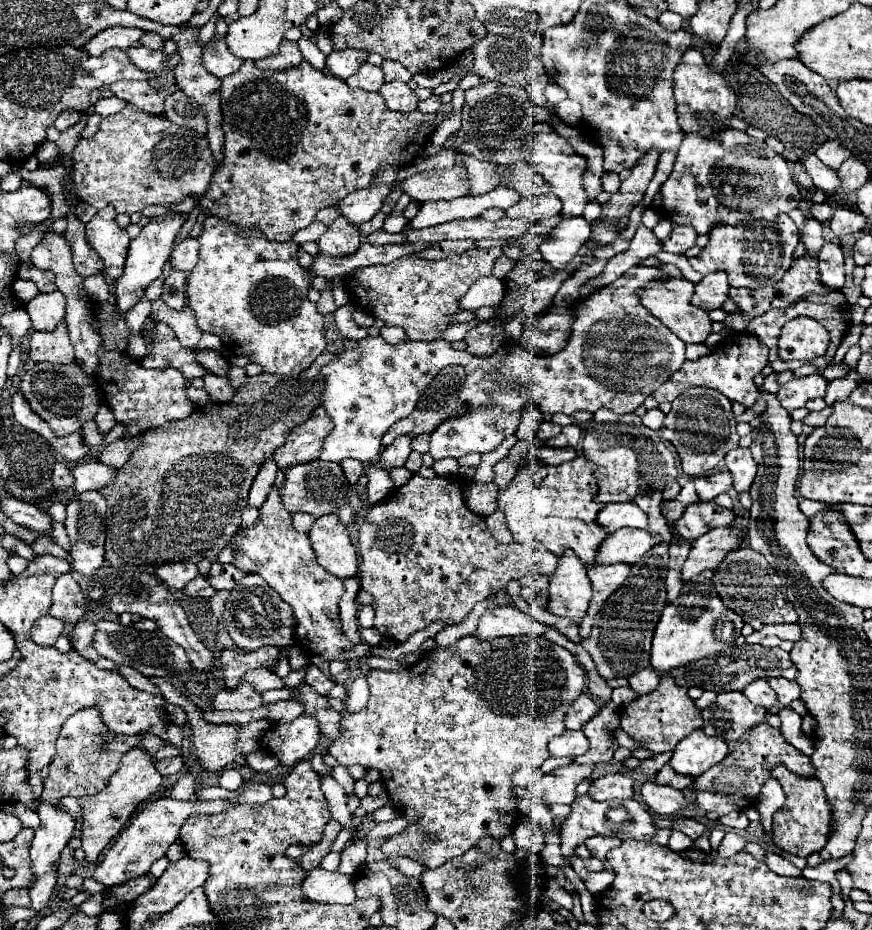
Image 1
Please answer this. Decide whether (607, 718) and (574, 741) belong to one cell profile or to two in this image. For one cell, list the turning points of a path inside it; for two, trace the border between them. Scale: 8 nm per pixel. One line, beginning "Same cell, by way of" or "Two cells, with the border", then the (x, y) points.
Two cells, with the border (571, 760), (575, 759), (577, 756), (586, 754), (587, 750), (589, 750), (590, 748), (589, 739), (585, 736), (585, 734), (583, 734), (582, 730)

